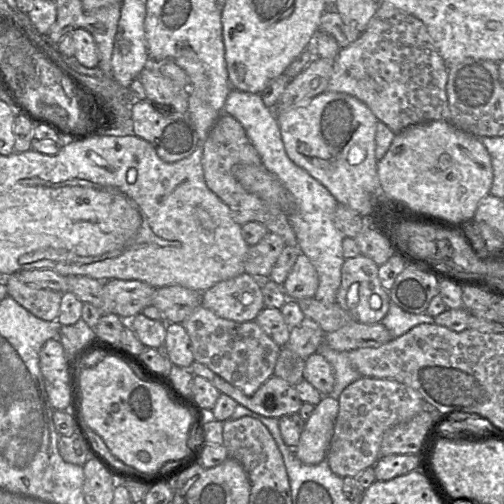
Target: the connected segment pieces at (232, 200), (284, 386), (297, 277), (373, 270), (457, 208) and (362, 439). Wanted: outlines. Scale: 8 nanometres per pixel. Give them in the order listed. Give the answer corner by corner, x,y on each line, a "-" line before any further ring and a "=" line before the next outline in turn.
223,113
212,127
206,140
201,144
205,183
229,207
234,221
241,226
247,222
260,222
269,232
281,236
286,246
298,247
297,236
289,222
288,215
279,207
245,190
232,174
232,167
236,164
262,165
261,157
241,123
233,116
=
194,361
191,372
194,376
210,381
220,393
228,395
238,404
265,417
279,419
288,414
299,413
303,403
295,386
278,376
272,375
254,394
246,395
202,363
=
301,252
283,283
283,290
288,299
300,300
314,297
318,286
318,272
310,259
=
360,254
345,259
341,271
341,284
336,295
336,303
344,309
353,321
373,324
380,322
390,306
389,291
382,286
378,276
379,265
=
428,121
402,130
385,156
377,161
381,196
398,200
413,210
441,216
451,221
471,221
481,199
489,195
493,181
490,155
481,141
448,121
=
361,377
349,384
338,398
339,410
326,460
332,472
345,477
357,477
373,467
379,459
381,443
385,433
397,424
407,421
423,411
423,398
413,388
393,379

